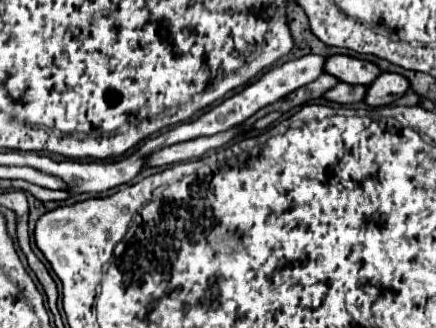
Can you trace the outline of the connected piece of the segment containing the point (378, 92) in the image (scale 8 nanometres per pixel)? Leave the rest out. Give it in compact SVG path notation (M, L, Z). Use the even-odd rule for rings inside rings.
M381 73L365 91L365 103L371 107L385 107L395 103L409 89L409 81L397 73Z

